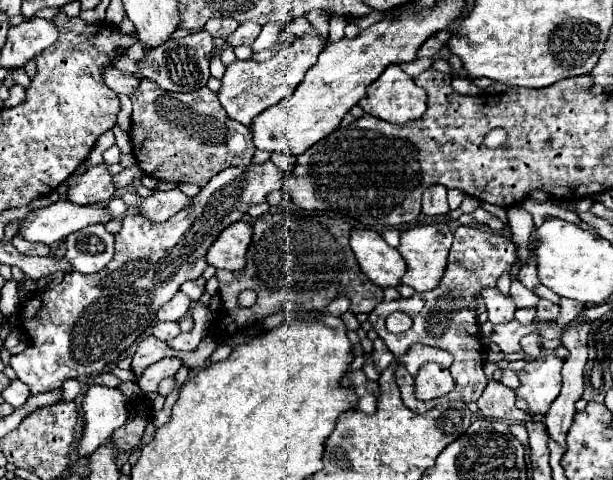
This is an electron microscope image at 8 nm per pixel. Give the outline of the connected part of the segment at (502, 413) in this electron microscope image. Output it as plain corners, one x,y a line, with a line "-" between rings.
490,379
484,393
477,400
477,406
484,417
492,417
496,421
504,421
504,423
535,421
532,415
518,409
514,401
516,401
514,389
502,385
500,381

